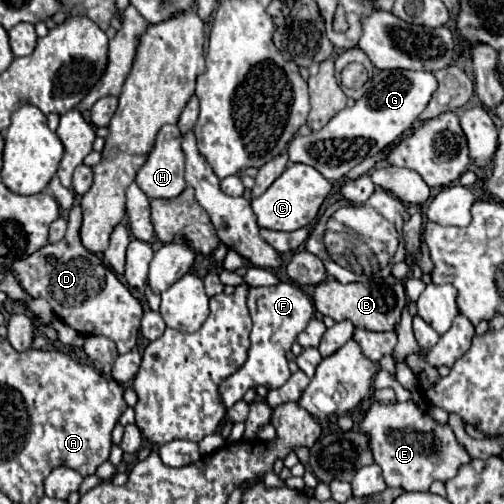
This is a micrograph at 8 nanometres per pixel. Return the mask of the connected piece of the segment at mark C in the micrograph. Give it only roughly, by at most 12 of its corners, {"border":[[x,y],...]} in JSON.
{"border":[[288,164],[252,200],[258,226],[310,226],[330,190],[316,168]]}

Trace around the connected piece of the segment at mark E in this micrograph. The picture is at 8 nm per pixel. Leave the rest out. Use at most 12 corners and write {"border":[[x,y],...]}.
{"border":[[414,402],[360,422],[386,486],[426,492],[470,462]]}

